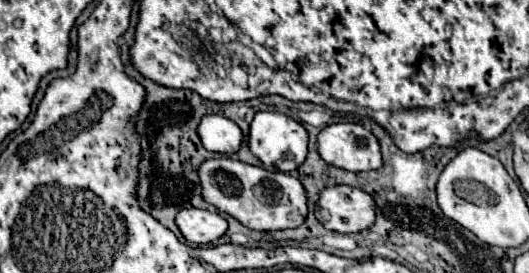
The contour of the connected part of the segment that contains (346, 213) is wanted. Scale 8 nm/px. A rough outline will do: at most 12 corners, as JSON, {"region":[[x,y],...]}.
{"region":[[329,186],[315,218],[333,232],[375,222],[375,202],[361,188]]}

